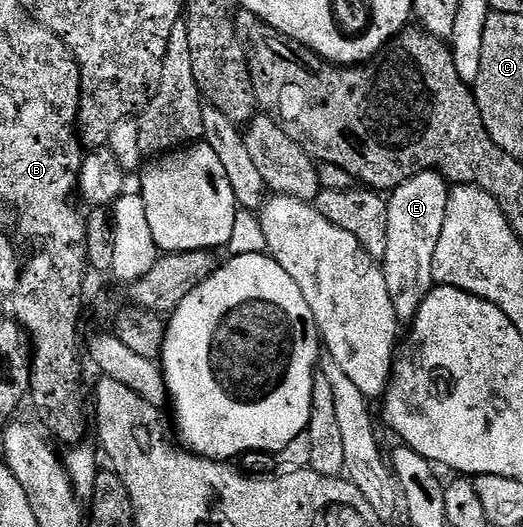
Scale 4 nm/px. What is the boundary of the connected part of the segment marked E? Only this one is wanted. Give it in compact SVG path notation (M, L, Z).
M425 171L389 192L388 245L386 258L381 260L382 271L388 281L388 293L396 309L399 324L413 324L422 302L436 284L432 273L432 259L436 257L436 241L444 229L451 184L437 171Z

